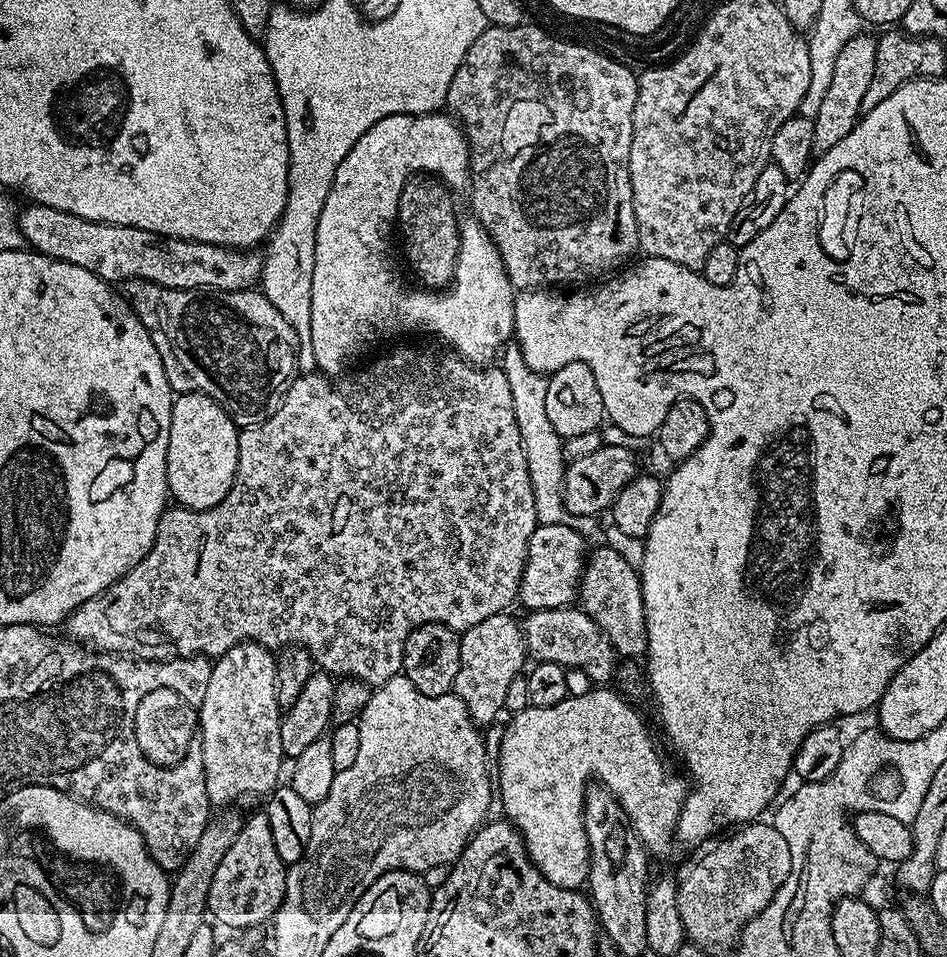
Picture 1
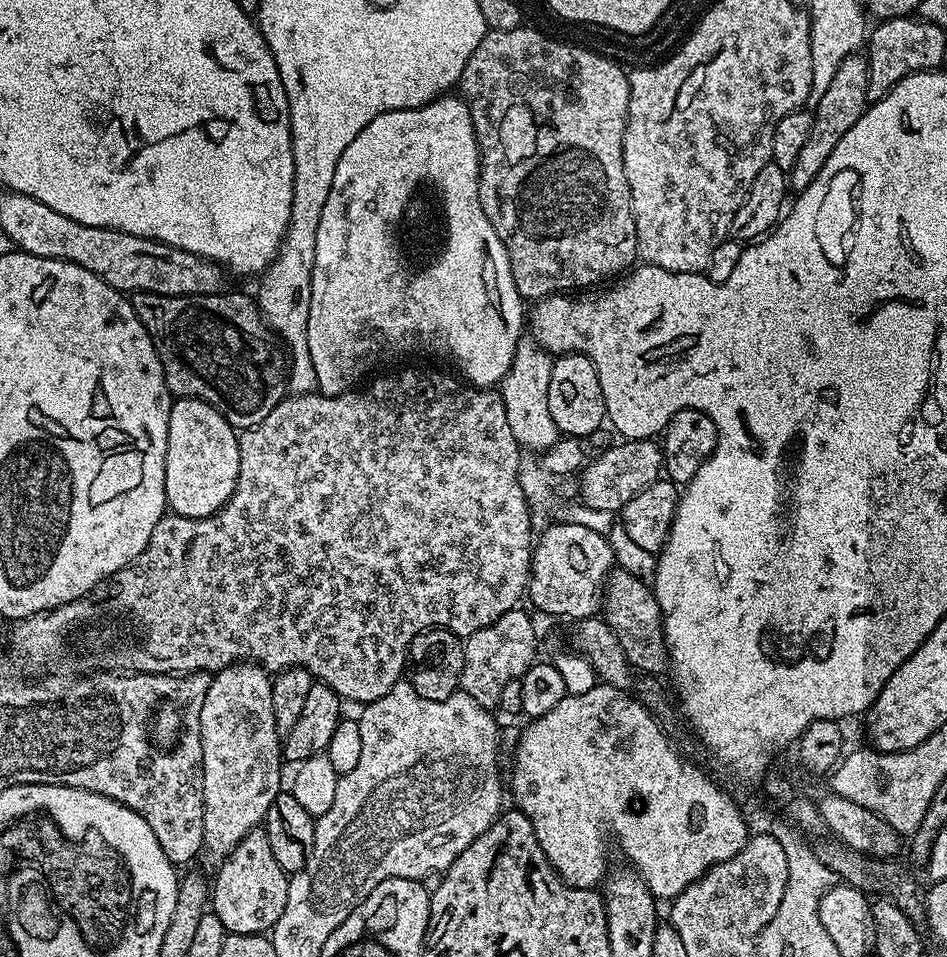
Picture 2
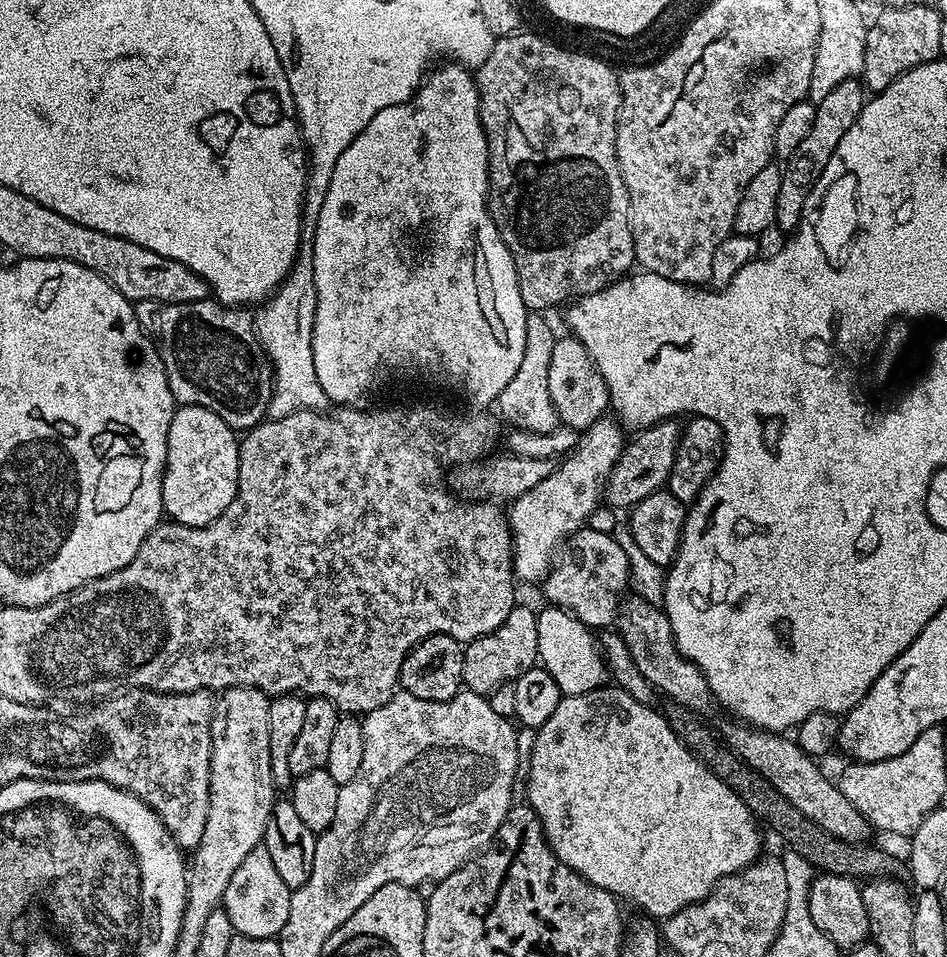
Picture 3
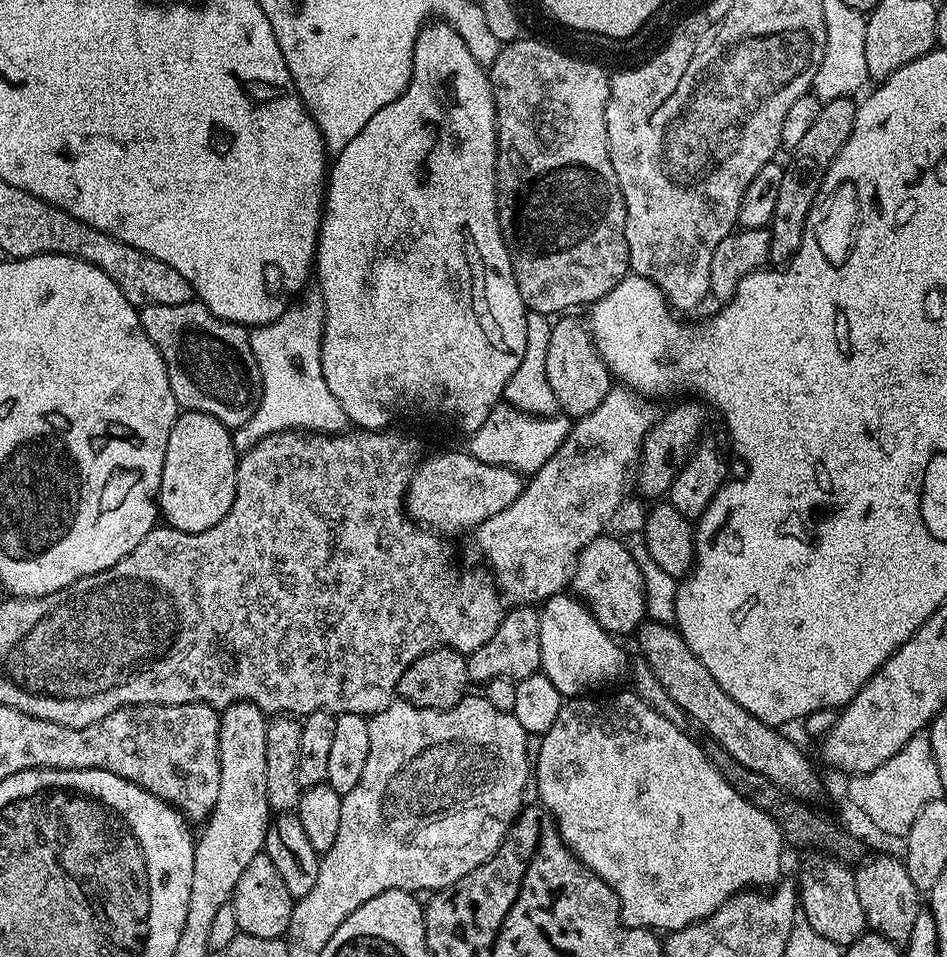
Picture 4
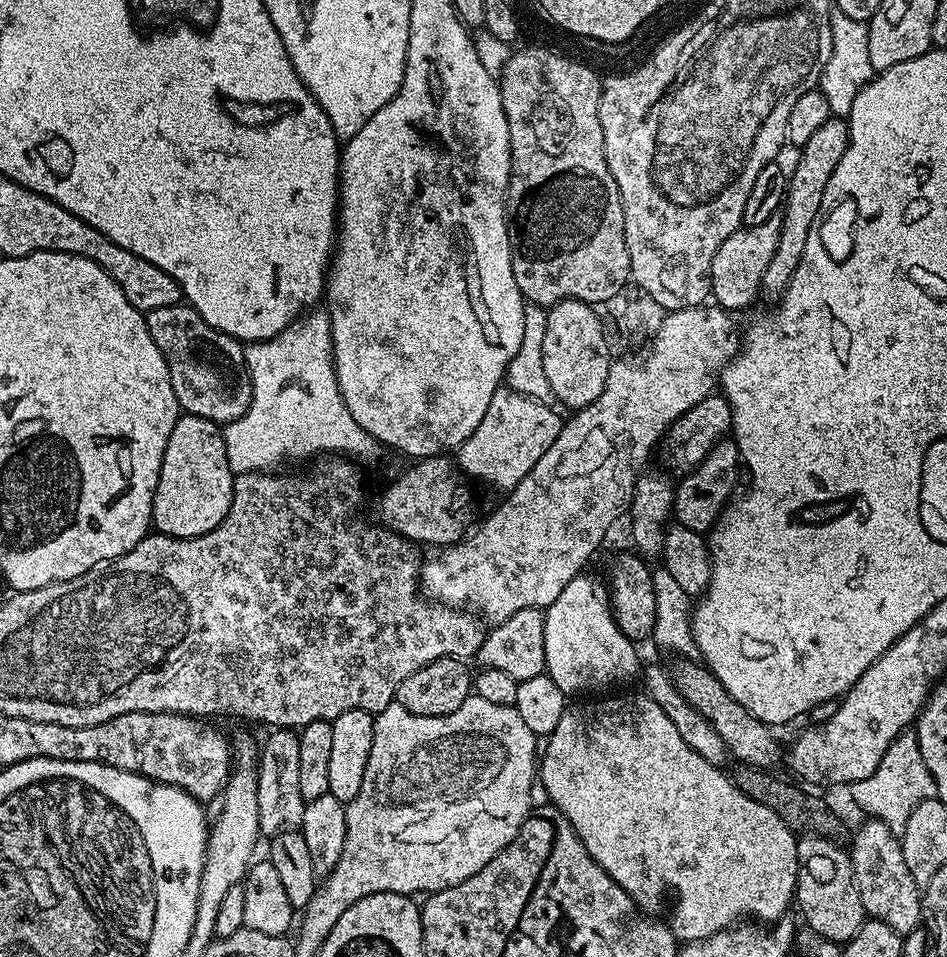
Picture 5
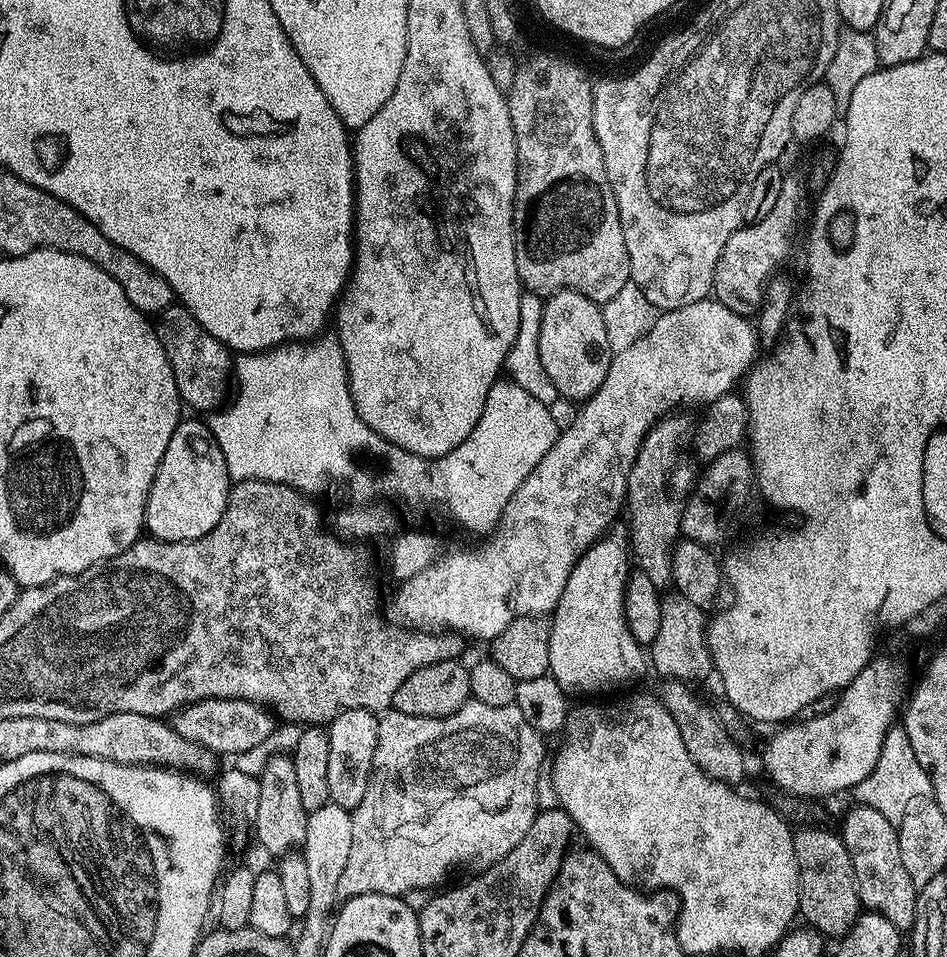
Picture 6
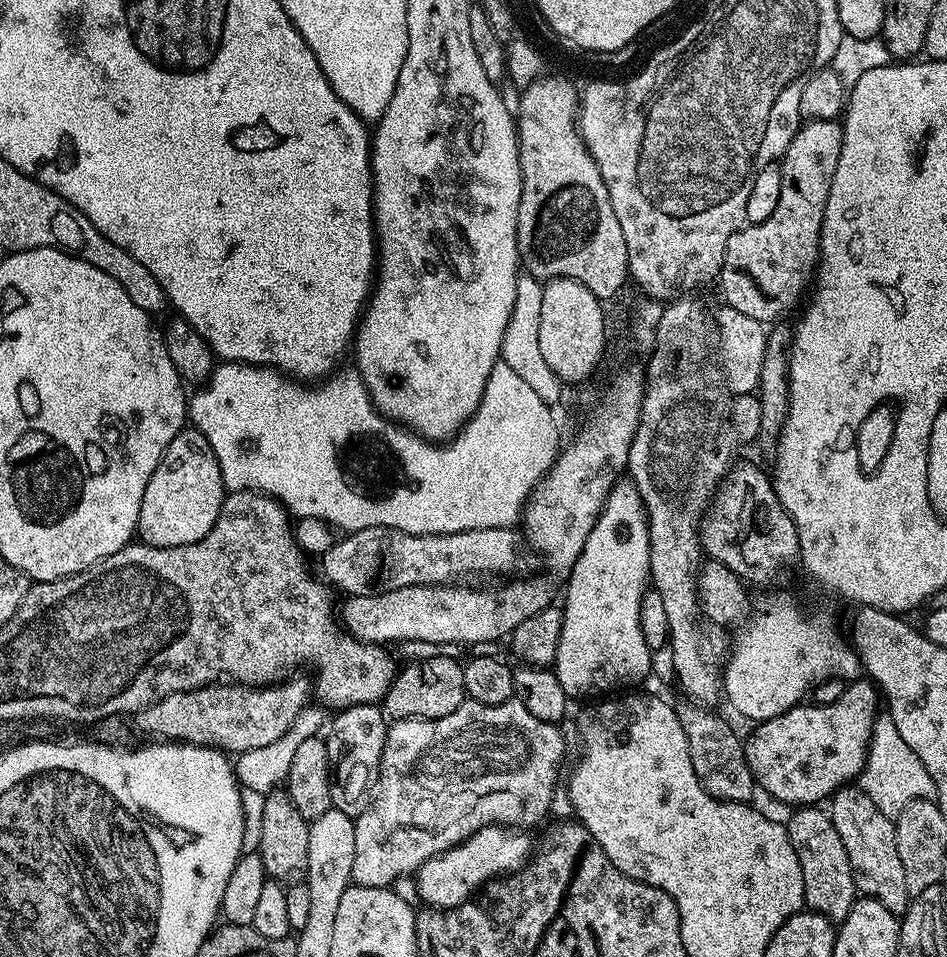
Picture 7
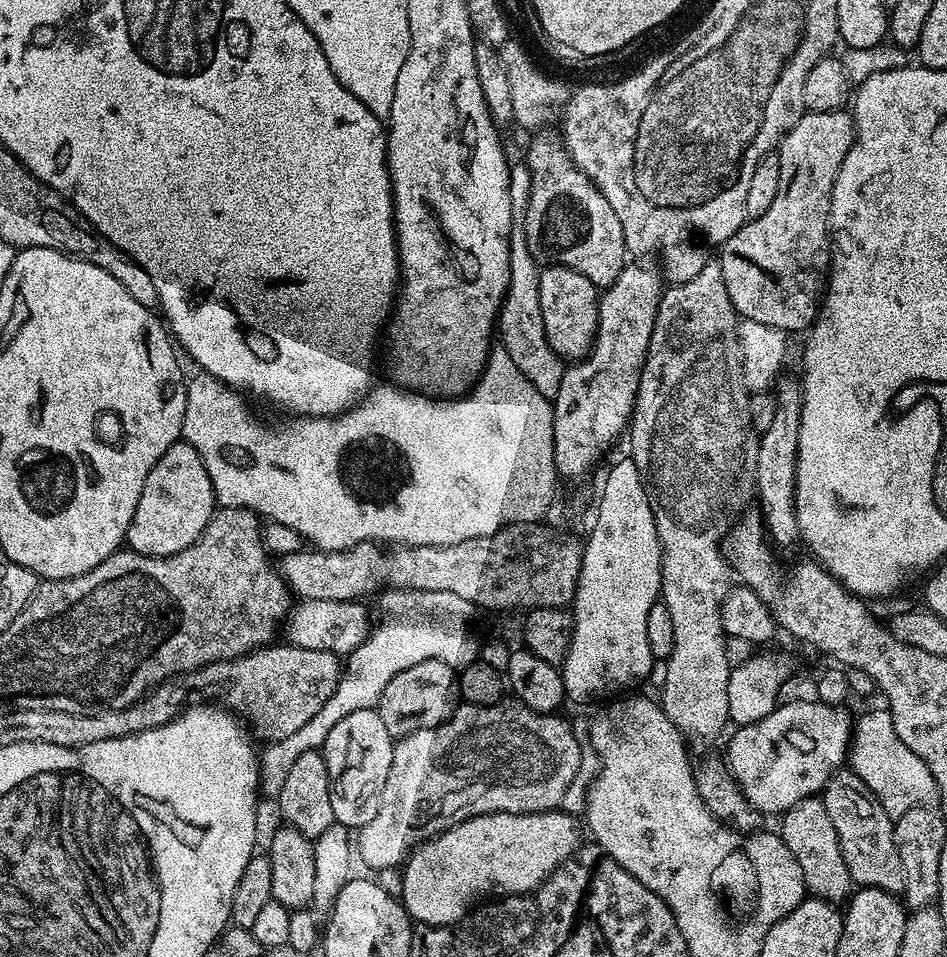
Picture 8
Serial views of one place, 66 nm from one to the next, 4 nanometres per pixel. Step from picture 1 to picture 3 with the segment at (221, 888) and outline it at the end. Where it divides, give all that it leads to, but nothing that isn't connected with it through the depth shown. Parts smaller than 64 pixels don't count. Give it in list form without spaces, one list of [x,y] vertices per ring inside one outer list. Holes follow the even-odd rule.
[[[261,846],[250,850],[250,854],[246,854],[246,858],[239,864],[238,870],[234,870],[226,885],[222,907],[226,914],[230,914],[230,926],[234,926],[237,936],[271,940],[279,937],[282,926],[286,926],[292,893],[293,889],[288,888],[278,875],[270,854]]]

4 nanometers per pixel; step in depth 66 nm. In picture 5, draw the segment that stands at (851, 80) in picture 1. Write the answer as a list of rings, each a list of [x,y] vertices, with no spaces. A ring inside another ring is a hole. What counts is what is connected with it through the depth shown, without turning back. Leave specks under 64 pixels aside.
[[[829,118],[799,149],[800,161],[793,166],[788,176],[788,189],[784,195],[782,215],[780,216],[780,233],[778,246],[774,246],[774,258],[770,258],[770,266],[766,266],[766,274],[762,274],[762,288],[766,293],[782,294],[788,288],[790,278],[794,278],[794,270],[798,270],[798,262],[802,262],[802,254],[810,241],[810,226],[814,226],[814,218],[818,218],[818,206],[822,206],[822,196],[833,183],[832,175],[842,162],[842,154],[848,149],[848,121],[844,118]]]

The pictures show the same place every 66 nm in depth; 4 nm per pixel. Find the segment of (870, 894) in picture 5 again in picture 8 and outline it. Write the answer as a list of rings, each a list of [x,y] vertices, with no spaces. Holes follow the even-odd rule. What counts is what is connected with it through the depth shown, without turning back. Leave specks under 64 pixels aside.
[[[841,770],[835,772],[828,779],[828,784],[823,790],[822,799],[826,806],[826,814],[830,814],[830,822],[834,822],[834,830],[838,833],[838,846],[842,846],[842,858],[846,858],[846,870],[850,870],[850,878],[853,885],[860,888],[877,888],[878,890],[886,890],[893,894],[900,894],[904,891],[904,875],[902,874],[902,858],[898,858],[898,846],[894,846],[894,830],[892,829],[894,820],[893,817],[886,814],[886,810],[872,796],[872,792],[866,786],[866,782],[862,782],[862,778],[858,778],[856,773],[851,770]]]

